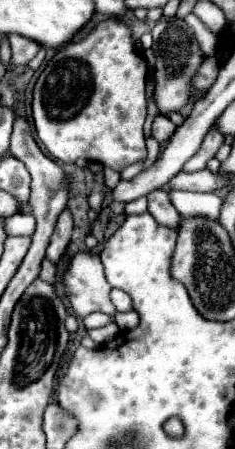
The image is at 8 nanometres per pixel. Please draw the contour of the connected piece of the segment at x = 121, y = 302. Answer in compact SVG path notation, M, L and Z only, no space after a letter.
M113 289L111 291L111 301L113 301L113 305L115 305L117 311L131 311L133 309L131 297L125 291L121 291L121 289Z

